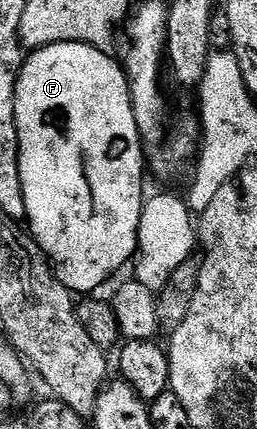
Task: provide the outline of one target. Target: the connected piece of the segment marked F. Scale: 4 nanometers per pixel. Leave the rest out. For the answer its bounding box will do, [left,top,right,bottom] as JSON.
[16,42,147,294]

